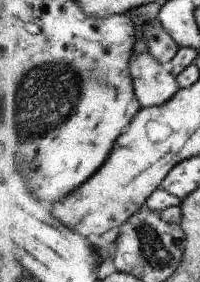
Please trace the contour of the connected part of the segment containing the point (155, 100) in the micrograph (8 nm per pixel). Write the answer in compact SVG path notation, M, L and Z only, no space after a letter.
M151 52L131 60L135 90L144 106L168 104L182 89L172 66L158 62Z

